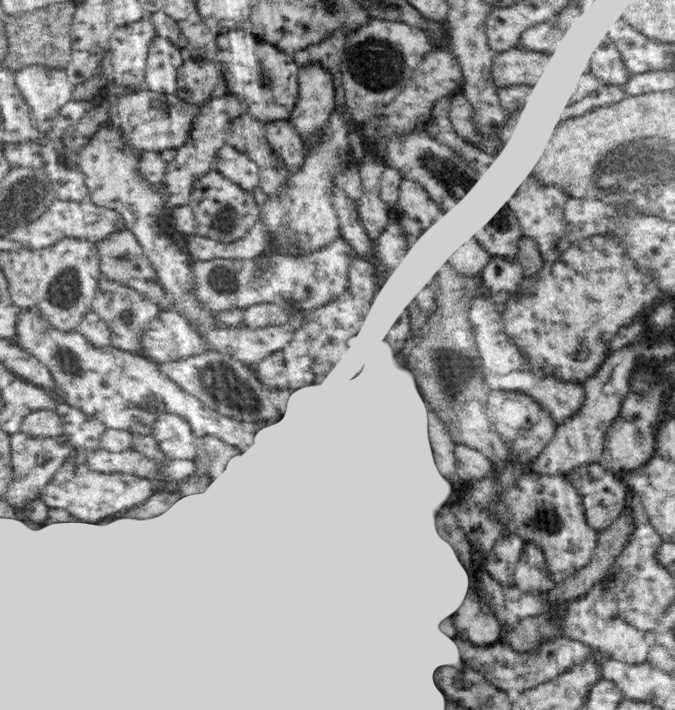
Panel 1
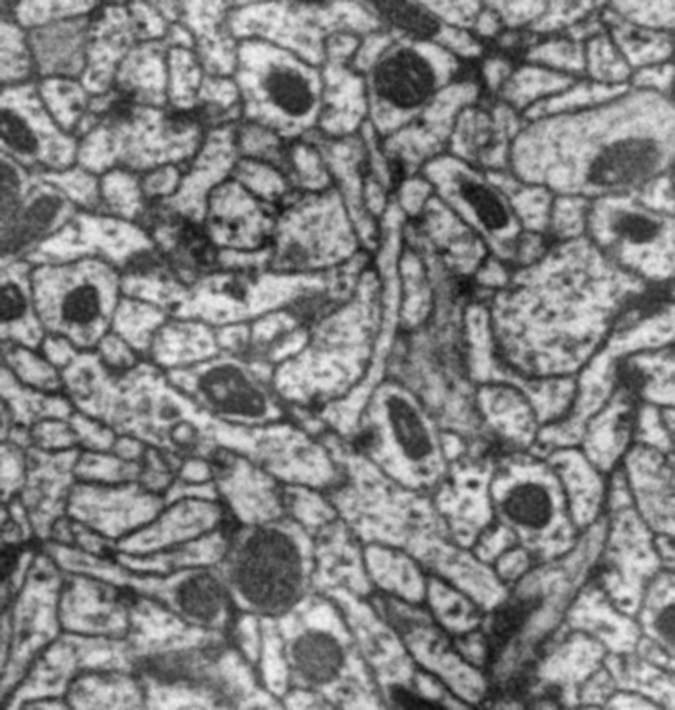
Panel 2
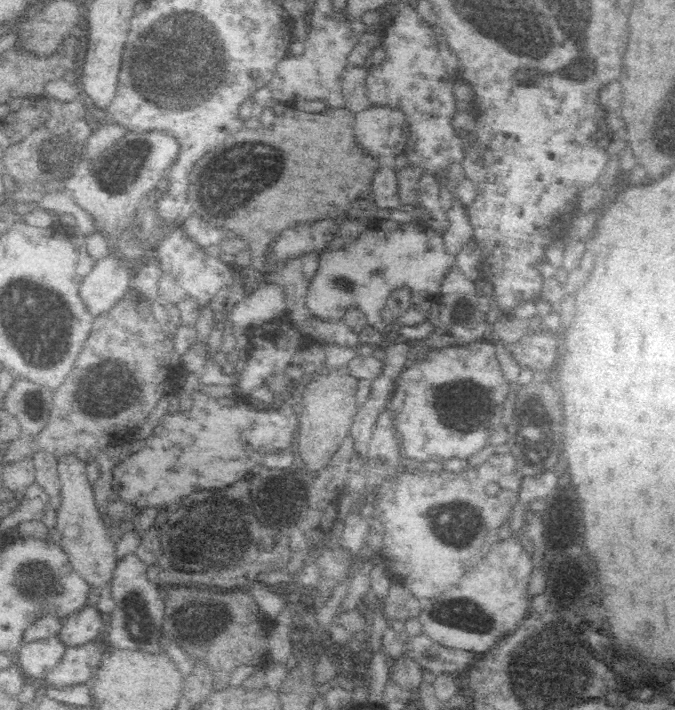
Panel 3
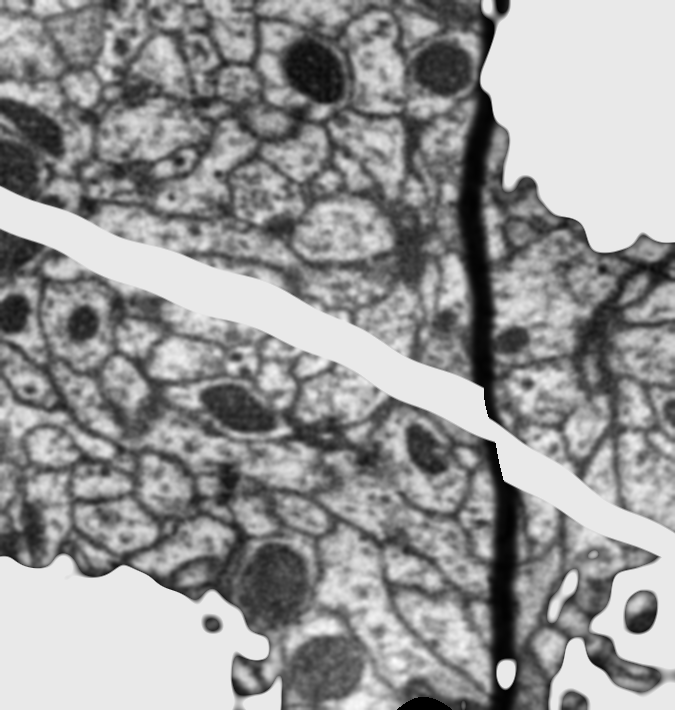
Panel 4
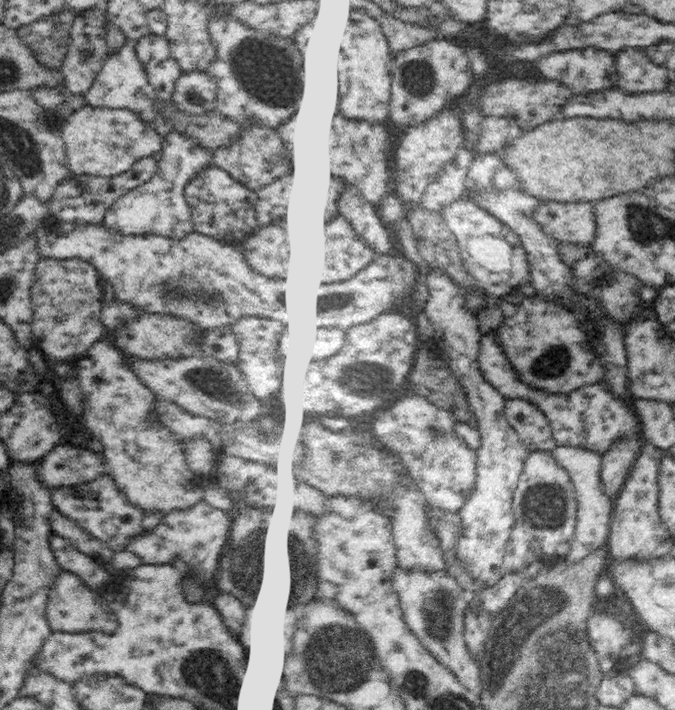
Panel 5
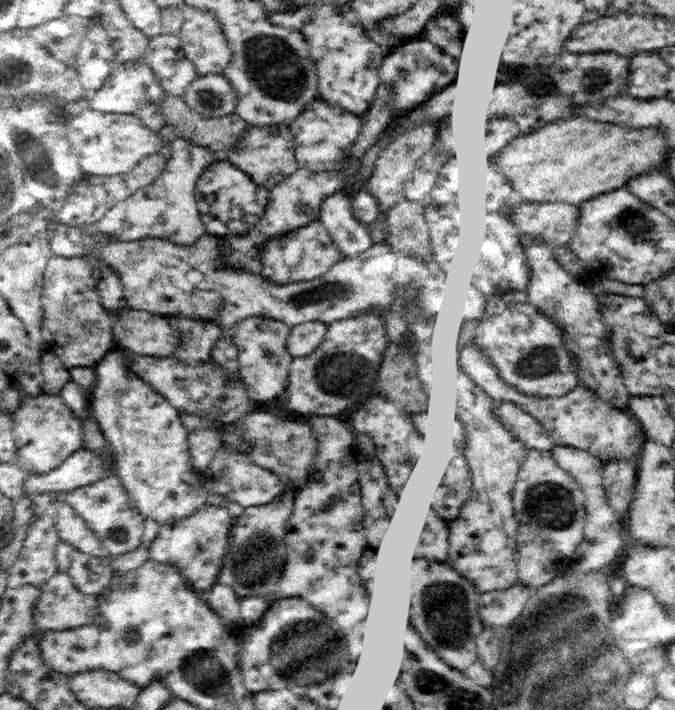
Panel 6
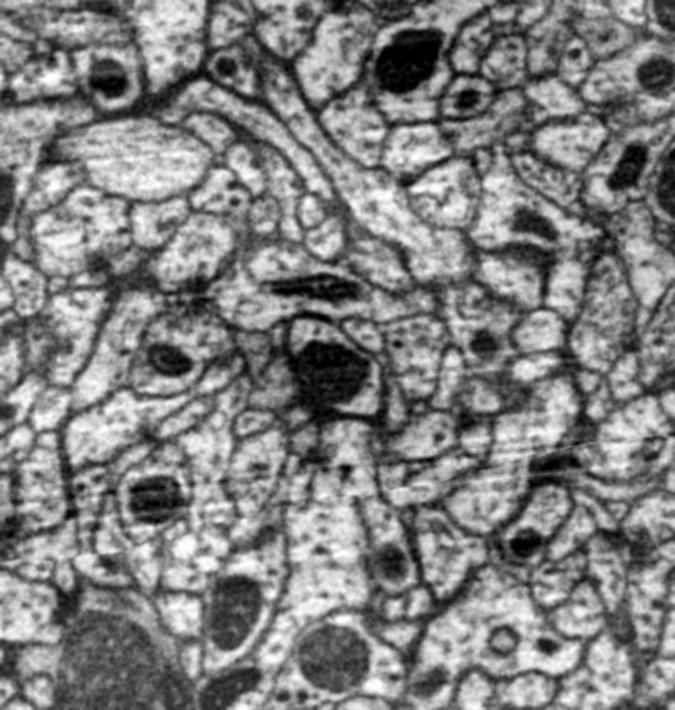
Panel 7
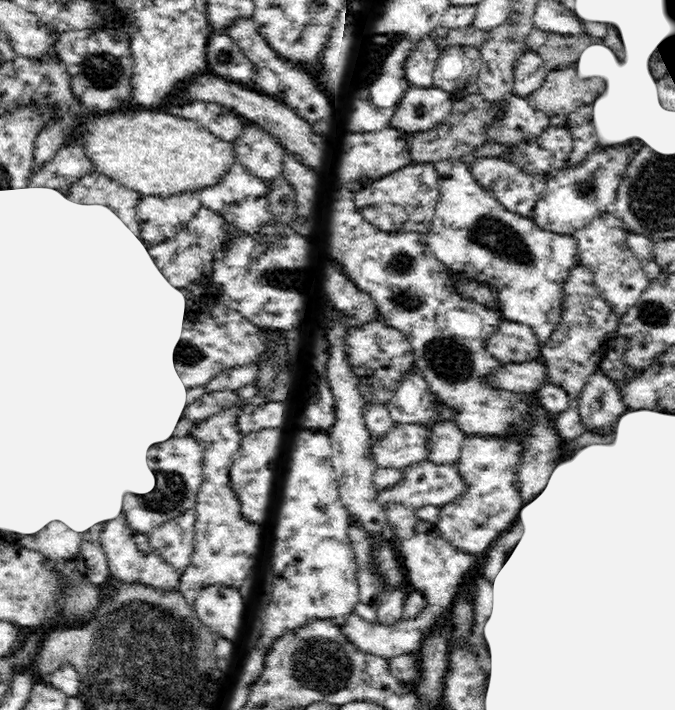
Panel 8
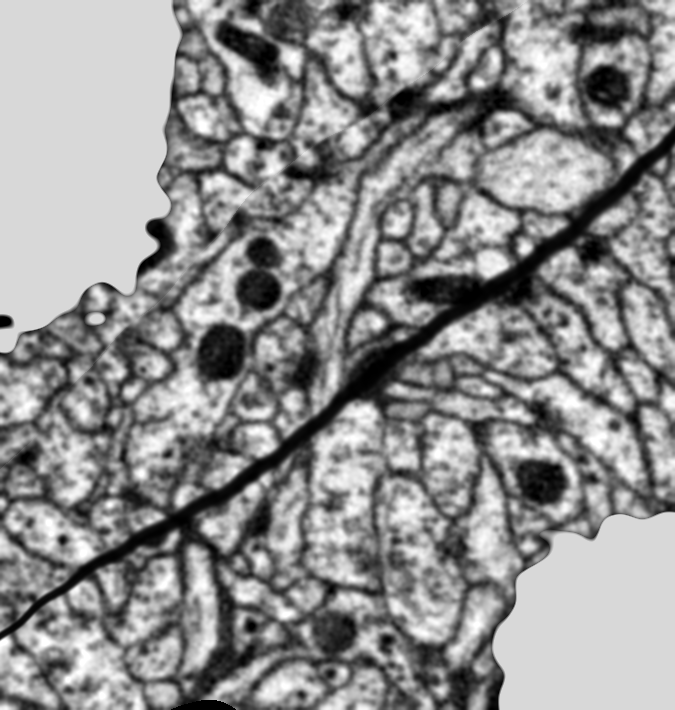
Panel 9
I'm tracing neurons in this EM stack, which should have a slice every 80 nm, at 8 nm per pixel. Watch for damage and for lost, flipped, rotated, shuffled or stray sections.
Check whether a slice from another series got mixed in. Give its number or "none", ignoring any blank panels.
3

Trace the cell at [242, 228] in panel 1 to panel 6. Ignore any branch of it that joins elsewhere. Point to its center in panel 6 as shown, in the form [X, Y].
[229, 203]

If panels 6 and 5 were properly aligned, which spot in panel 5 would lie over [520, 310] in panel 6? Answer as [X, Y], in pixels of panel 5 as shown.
[534, 312]

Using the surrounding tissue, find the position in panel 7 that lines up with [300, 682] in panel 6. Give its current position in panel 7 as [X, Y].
[342, 688]

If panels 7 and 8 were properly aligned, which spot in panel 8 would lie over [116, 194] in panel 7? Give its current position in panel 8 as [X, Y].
[120, 185]

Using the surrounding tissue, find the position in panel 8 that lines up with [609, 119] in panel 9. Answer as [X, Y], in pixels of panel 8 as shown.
[96, 106]

